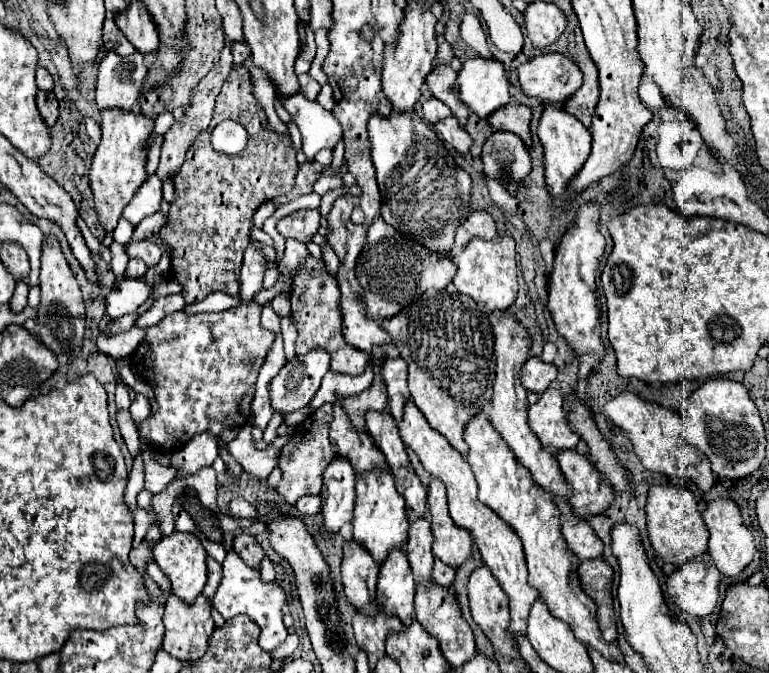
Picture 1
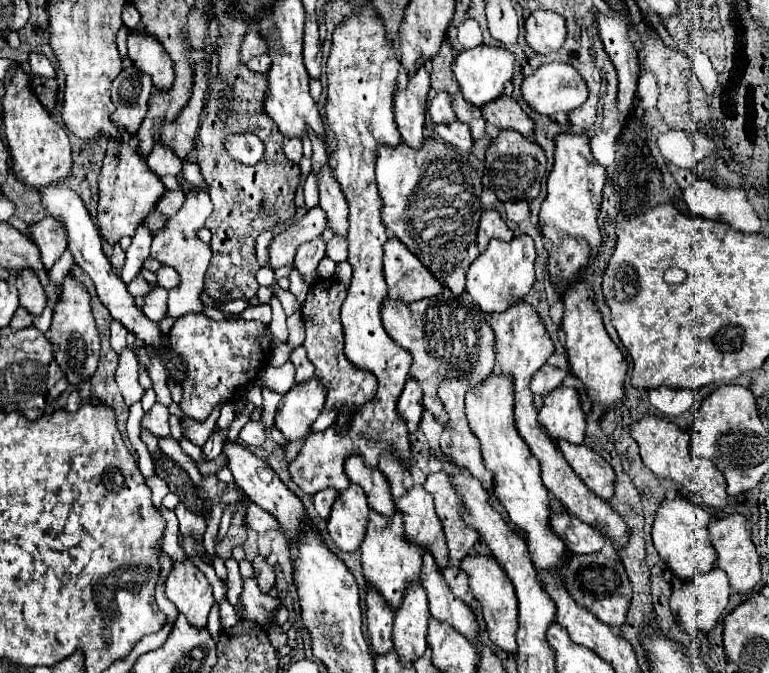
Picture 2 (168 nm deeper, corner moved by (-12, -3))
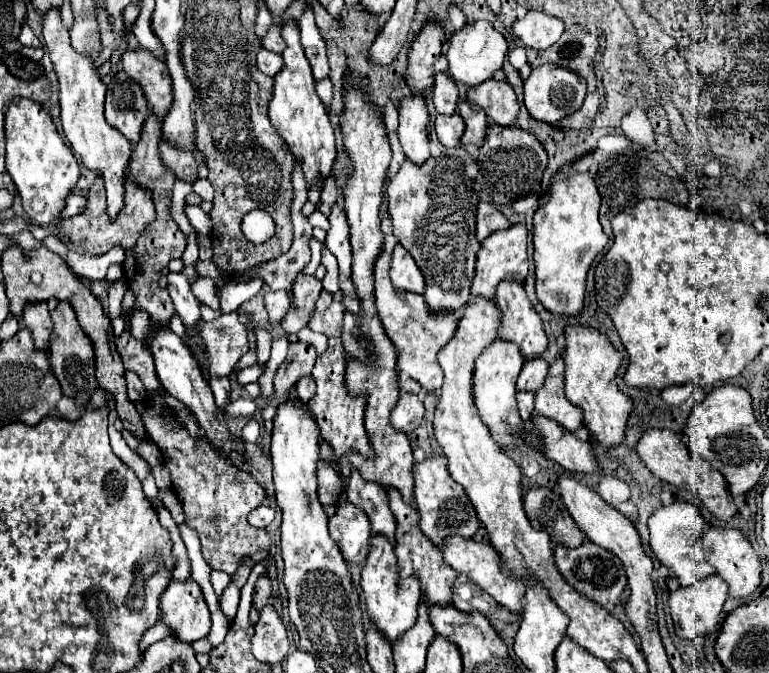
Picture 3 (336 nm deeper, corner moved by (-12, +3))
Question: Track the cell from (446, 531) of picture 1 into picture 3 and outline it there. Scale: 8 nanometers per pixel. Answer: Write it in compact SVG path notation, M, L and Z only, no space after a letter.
M444 455L426 457L422 463L416 463L412 467L412 475L414 475L414 499L420 513L420 529L434 545L442 545L444 537L448 535L460 535L468 539L476 533L476 529L480 527L480 521L476 517L474 505L466 497L466 491L462 489L462 485L458 485L450 477L448 461Z

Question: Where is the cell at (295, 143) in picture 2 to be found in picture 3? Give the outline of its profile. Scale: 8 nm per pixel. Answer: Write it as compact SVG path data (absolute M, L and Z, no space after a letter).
M296 165L294 171L292 171L292 185L294 185L294 203L292 203L292 225L294 225L294 241L292 241L292 247L288 253L284 253L282 257L276 257L274 261L266 261L262 265L258 265L256 269L250 269L250 273L242 273L240 281L250 281L254 277L260 277L268 287L270 291L278 291L278 289L290 289L292 291L292 285L294 285L294 279L296 275L304 269L304 265L308 265L312 253L310 253L310 239L312 239L312 227L308 225L306 217L300 213L302 205L308 201L308 191L306 191L306 181L302 177L302 171L300 167Z

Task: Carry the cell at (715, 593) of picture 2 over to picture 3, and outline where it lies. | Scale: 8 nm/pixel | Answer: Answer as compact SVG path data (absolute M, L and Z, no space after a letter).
M710 575L692 587L680 587L674 593L670 593L668 607L670 607L670 615L674 621L676 635L686 637L686 639L694 639L694 637L712 633L714 627L720 623L722 605L726 599L728 599L726 581L722 581L718 575Z

